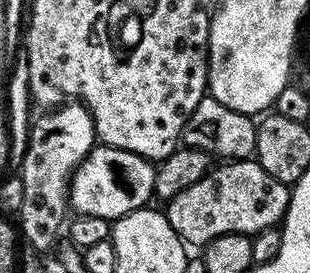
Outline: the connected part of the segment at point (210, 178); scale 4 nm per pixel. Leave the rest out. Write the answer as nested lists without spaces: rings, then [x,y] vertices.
[[[253,158],[222,161],[211,166],[207,175],[196,181],[196,185],[169,199],[164,214],[183,243],[191,248],[202,249],[216,237],[253,237],[264,229],[278,227],[290,207],[290,193],[291,188],[287,184],[276,181],[272,173],[264,173],[264,169]]]

